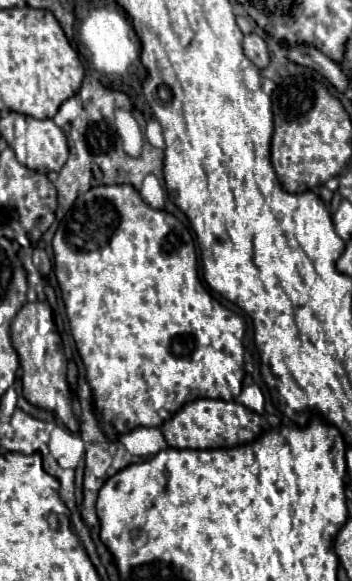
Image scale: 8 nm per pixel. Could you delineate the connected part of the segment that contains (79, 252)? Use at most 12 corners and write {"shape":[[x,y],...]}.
{"shape":[[130,184],[52,248],[108,436],[240,396],[244,320]]}

